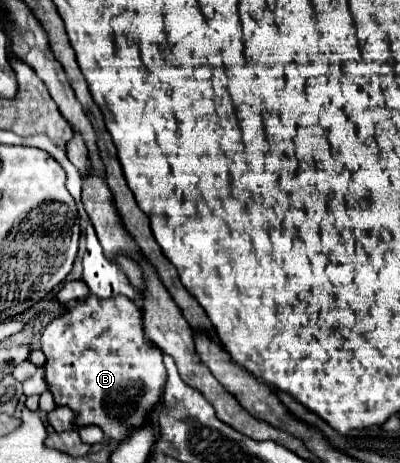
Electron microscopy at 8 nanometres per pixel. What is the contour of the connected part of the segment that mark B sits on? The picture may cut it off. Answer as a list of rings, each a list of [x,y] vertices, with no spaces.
[[[89,294],[67,306],[67,310],[51,320],[41,336],[41,350],[47,356],[45,380],[57,402],[57,406],[69,406],[79,414],[77,424],[95,424],[113,442],[125,438],[125,434],[143,422],[147,410],[153,410],[159,402],[161,388],[165,386],[165,366],[161,350],[149,342],[141,326],[141,308],[127,296],[95,298]]]

